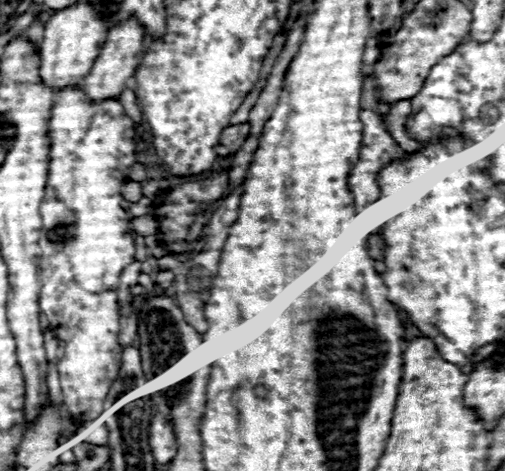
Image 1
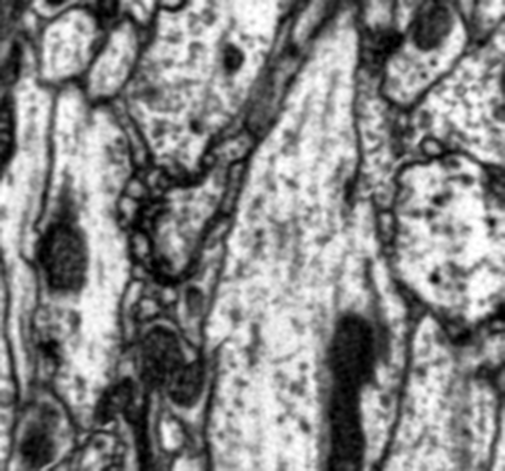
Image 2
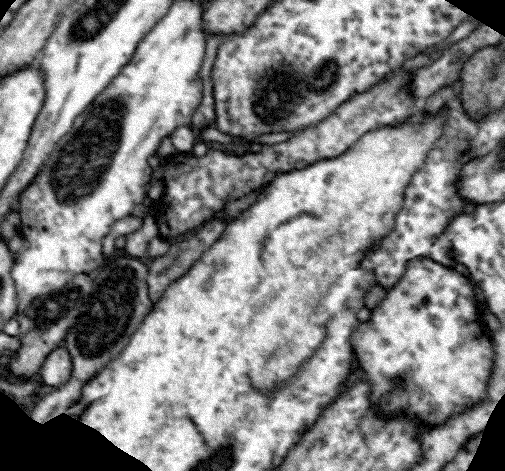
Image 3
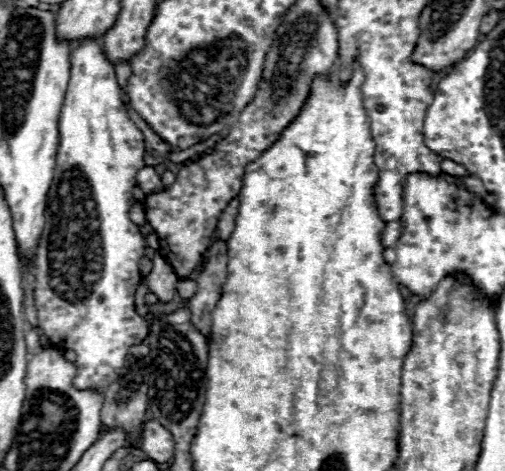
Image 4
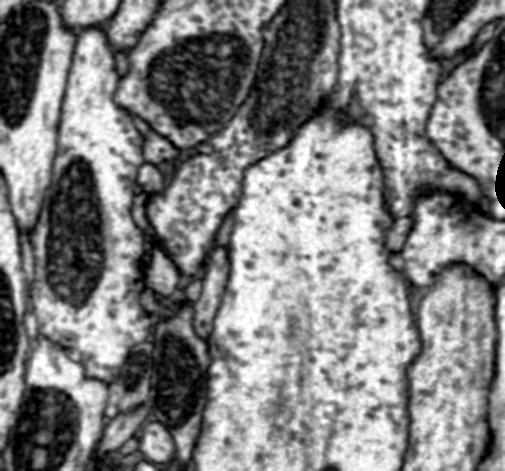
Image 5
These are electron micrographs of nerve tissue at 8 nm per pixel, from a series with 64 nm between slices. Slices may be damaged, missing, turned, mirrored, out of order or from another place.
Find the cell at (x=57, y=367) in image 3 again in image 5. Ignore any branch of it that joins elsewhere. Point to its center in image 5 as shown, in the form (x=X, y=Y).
(x=156, y=444)

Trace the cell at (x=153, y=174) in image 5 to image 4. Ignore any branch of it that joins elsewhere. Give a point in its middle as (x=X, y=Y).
(x=148, y=179)

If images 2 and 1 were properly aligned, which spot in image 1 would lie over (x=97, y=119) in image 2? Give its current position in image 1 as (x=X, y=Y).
(x=102, y=105)

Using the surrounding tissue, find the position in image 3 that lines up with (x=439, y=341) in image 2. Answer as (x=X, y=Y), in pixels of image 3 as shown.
(x=353, y=420)

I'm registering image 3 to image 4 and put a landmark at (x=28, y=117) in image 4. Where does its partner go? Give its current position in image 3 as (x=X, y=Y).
(x=114, y=22)

